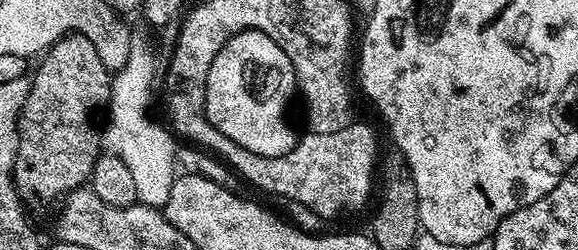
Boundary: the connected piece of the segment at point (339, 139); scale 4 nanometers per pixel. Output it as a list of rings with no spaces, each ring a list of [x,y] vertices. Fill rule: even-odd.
[[[353,123],[342,127],[342,131],[330,131],[329,133],[305,132],[297,140],[296,146],[286,155],[271,157],[270,155],[258,155],[254,151],[246,151],[246,147],[238,147],[238,143],[232,141],[232,149],[220,149],[215,156],[221,162],[229,161],[231,168],[239,174],[245,182],[248,181],[256,189],[264,193],[273,193],[276,197],[282,197],[285,202],[297,200],[304,203],[310,211],[314,211],[323,219],[340,217],[343,213],[352,213],[360,209],[368,201],[368,196],[374,193],[374,174],[378,169],[378,153],[376,157],[376,133],[368,125]]]

